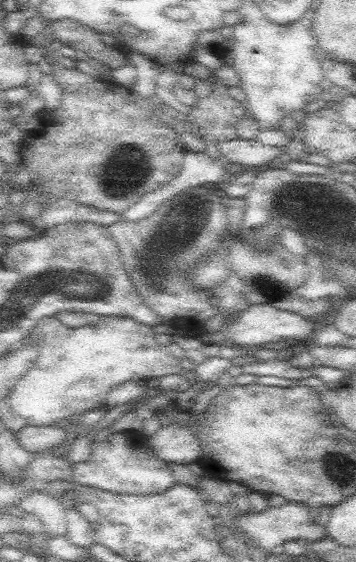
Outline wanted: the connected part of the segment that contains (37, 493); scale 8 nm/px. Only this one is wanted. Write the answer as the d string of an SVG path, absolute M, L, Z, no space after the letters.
M33 490L19 504L24 513L34 513L45 526L44 533L52 537L67 536L67 514L64 512L64 502L46 494L43 490Z

